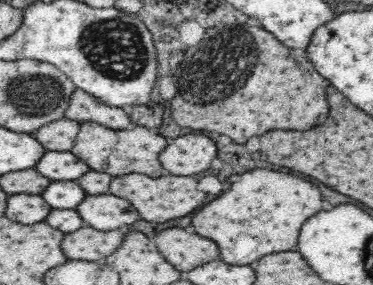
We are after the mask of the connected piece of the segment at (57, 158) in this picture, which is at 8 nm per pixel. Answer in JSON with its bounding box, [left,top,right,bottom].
[37,152,89,180]

